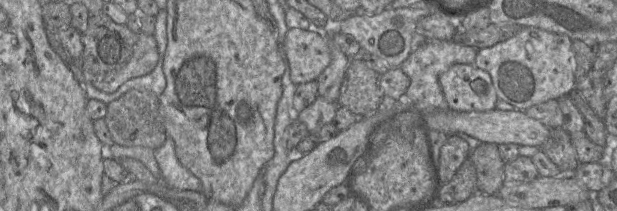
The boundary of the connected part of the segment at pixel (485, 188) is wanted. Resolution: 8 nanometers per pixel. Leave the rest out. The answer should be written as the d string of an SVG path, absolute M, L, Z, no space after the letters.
M481 143L471 151L469 158L476 167L478 191L487 195L497 194L504 185L506 164L500 156L498 145Z

